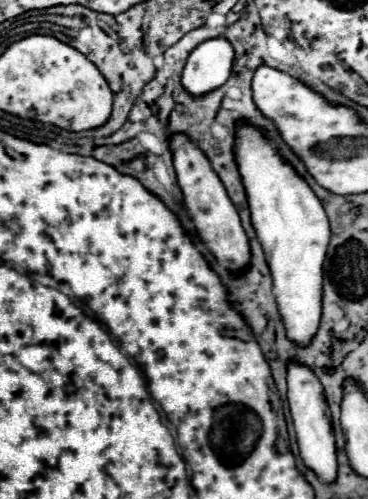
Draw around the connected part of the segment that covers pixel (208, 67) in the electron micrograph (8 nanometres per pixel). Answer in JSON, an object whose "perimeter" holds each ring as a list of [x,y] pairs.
{"perimeter":[[[206,40],[190,54],[182,70],[182,86],[192,96],[204,96],[220,88],[230,78],[232,62],[234,50],[228,40]]]}

